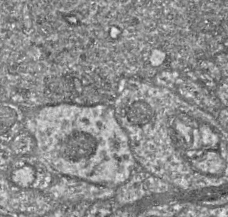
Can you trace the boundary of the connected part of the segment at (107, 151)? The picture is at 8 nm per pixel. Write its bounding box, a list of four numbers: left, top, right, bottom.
[24,103,136,187]

